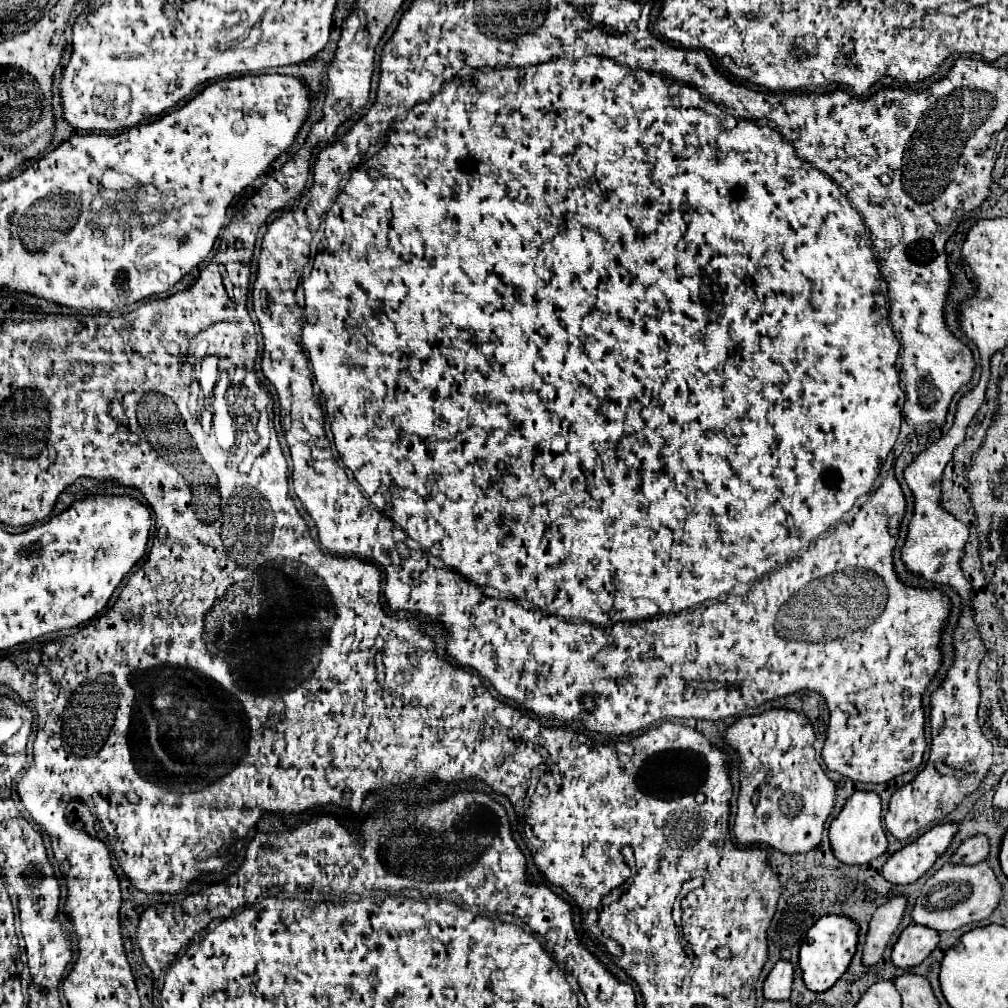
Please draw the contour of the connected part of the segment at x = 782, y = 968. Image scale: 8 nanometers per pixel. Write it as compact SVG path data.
M780 960L764 980L764 1000L788 1000L792 988L792 964Z

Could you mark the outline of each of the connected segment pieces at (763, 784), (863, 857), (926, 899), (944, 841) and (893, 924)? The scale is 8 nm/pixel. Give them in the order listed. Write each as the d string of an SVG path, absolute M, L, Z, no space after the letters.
M784 708L768 710L758 716L740 718L726 730L724 742L738 750L742 760L742 788L738 796L738 812L734 822L734 834L742 846L754 846L762 842L772 846L774 850L780 850L782 854L802 854L820 844L824 822L834 808L836 786L814 758L814 738L816 736L808 718L800 712Z
M854 792L842 812L830 824L830 846L834 856L844 864L862 864L878 858L886 852L886 834L882 828L882 814L880 814L880 796L876 792Z
M980 862L976 866L944 864L922 886L922 892L916 900L910 916L912 916L914 924L934 928L936 932L952 932L966 924L988 918L994 912L994 908L998 906L1000 894L1002 894L1002 888L1000 888L994 872L986 866L986 862Z
M938 824L930 828L916 842L894 852L886 860L882 868L882 876L892 884L916 882L948 848L956 830L958 830L956 824Z
M898 896L888 900L884 906L880 906L872 920L870 920L870 928L866 934L866 944L864 944L864 952L862 952L862 964L864 966L872 966L882 958L882 952L886 948L886 944L890 942L892 932L900 926L900 918L902 912L906 908L906 898Z

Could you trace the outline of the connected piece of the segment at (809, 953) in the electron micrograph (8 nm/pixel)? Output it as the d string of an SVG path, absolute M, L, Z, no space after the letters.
M824 916L808 932L806 942L800 948L798 966L802 970L802 980L812 992L826 992L836 984L836 980L846 972L858 944L858 928L846 916Z

